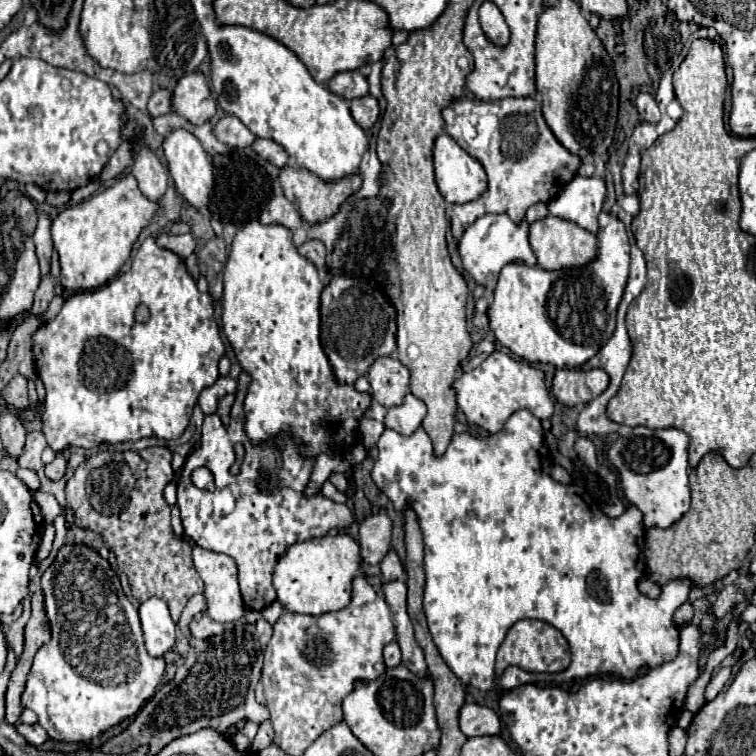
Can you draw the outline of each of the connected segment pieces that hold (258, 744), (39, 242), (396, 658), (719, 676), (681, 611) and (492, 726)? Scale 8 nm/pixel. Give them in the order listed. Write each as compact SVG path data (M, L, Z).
M266 721L266 723L262 723L260 727L258 727L258 733L256 733L256 737L254 737L254 741L252 741L252 751L262 751L262 749L266 749L270 743L272 743L272 737L274 737L274 729L272 729L272 725Z
M40 213L38 227L34 231L34 243L36 243L36 255L40 261L40 271L46 275L50 271L50 255L52 255L52 235L50 235L52 219L48 213Z
M392 641L384 647L384 663L386 663L388 669L400 665L400 647L398 647L396 641Z
M732 667L718 669L718 673L712 677L712 681L710 681L708 687L706 687L706 699L708 699L708 701L712 701L712 699L724 689L725 684L728 682L731 675Z
M684 603L684 605L678 607L678 611L674 613L674 623L676 623L678 627L682 627L682 625L686 625L690 619L692 619L692 605L690 605L690 603Z
M466 703L460 711L460 729L466 737L500 735L500 719L490 707Z

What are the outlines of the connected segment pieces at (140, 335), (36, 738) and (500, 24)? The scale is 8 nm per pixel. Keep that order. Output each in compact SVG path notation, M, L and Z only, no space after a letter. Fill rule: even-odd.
M148 237L134 261L132 261L132 269L130 273L122 273L118 275L114 281L106 283L104 287L98 287L98 289L92 289L92 291L78 291L78 293L72 293L62 311L48 323L40 325L38 331L32 335L32 353L34 353L34 363L36 363L36 371L38 371L38 377L42 379L44 387L46 387L46 413L42 417L42 431L46 435L46 441L48 445L54 449L54 451L64 451L68 449L70 445L76 445L76 447L94 447L98 443L122 443L122 441L138 441L142 437L160 437L160 439L178 439L184 429L188 427L188 421L190 421L190 415L192 415L192 409L198 401L198 395L202 389L210 387L216 383L216 379L220 377L218 375L218 361L220 357L224 355L226 347L224 347L224 341L220 337L220 331L218 331L218 323L214 319L214 299L210 293L200 293L198 287L196 287L196 281L192 279L192 275L188 273L184 261L174 255L172 251L168 249L162 249L156 245L156 241L152 237ZM138 303L146 303L146 307L150 309L150 319L146 323L136 323L134 321L134 309Z
M16 723L16 731L28 741L28 743L32 743L32 745L42 745L44 741L48 741L48 735L46 735L46 731L36 723L36 725L24 725L24 723Z
M484 3L480 7L480 25L490 43L494 43L496 47L506 47L510 39L510 29L494 3Z

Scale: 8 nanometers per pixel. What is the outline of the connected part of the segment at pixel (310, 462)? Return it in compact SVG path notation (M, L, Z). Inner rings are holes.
M242 373L238 377L238 391L236 391L236 401L230 409L228 427L222 423L218 413L210 413L210 415L204 417L200 447L186 457L186 463L184 463L180 479L178 479L178 507L180 507L180 515L182 515L184 537L190 537L194 541L194 545L198 545L202 549L210 549L210 551L230 555L238 565L240 593L242 593L244 605L248 609L262 611L264 607L268 607L276 599L276 591L272 587L272 569L274 569L276 559L298 539L306 541L310 537L322 537L330 529L350 527L354 523L354 515L346 505L334 503L332 499L324 497L322 493L312 495L312 497L308 497L304 493L306 487L308 487L310 475L314 471L314 457L304 457L302 455L302 451L298 447L298 441L290 431L282 431L274 439L258 443L258 445L250 443L250 439L244 431L244 399L246 399L248 387L250 387L250 375ZM234 443L242 443L244 449L246 449L244 463L242 463L242 473L238 473L238 475L230 473L230 467L236 461ZM198 467L206 467L206 469L212 471L214 483L216 483L215 490L198 489L192 483L192 471L198 469Z

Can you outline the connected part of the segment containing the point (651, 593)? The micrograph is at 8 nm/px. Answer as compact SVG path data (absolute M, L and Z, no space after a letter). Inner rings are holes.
M642 577L642 579L640 579L638 589L640 589L640 591L646 595L646 597L650 597L650 599L656 599L656 597L660 595L660 585L652 583L648 577Z

